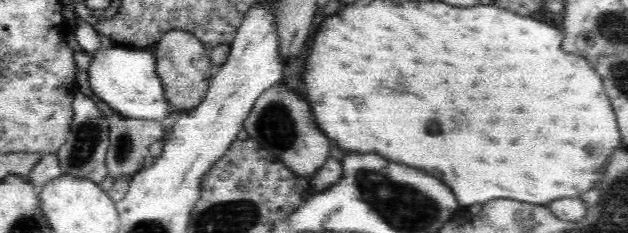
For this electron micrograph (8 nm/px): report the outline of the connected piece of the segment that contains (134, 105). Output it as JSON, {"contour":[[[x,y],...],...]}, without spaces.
{"contour":[[[77,19],[76,23],[73,31],[76,41],[83,51],[93,55],[88,67],[88,81],[95,99],[104,101],[113,110],[133,119],[160,120],[175,111],[166,101],[152,50],[103,47],[99,32],[95,31],[95,28],[82,19]]]}

